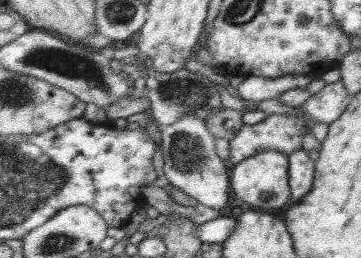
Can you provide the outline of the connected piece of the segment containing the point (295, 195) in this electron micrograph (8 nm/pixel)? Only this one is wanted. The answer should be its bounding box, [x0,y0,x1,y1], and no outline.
[288,150,315,203]

